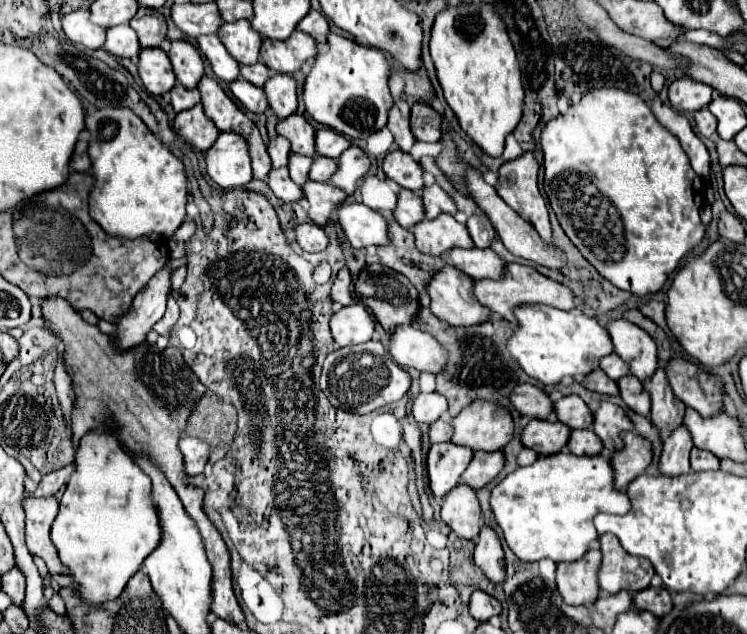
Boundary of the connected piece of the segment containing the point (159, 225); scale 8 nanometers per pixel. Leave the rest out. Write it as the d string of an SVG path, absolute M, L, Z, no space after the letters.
M103 107L85 117L85 129L89 131L89 159L95 177L95 185L89 193L89 213L103 227L105 233L119 239L137 239L149 233L171 237L185 219L187 185L183 163L161 145L161 141L145 127L145 123L127 107L113 109Z

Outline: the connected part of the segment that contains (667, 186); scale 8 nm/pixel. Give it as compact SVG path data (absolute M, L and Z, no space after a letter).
M595 89L569 107L565 115L547 123L541 133L545 153L545 193L563 231L581 255L617 289L653 295L679 261L695 251L705 235L699 219L705 187L695 175L677 139L659 125L647 103L621 89Z

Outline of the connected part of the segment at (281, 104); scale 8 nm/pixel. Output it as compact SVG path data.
M271 75L263 85L269 109L279 117L285 119L297 109L297 83L289 75Z

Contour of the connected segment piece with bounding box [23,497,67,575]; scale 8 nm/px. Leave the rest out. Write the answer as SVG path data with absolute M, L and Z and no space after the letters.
M25 497L23 499L25 509L25 539L31 555L37 555L45 561L49 573L65 573L67 569L61 565L57 551L49 539L49 529L53 519L57 517L57 499L55 497Z

